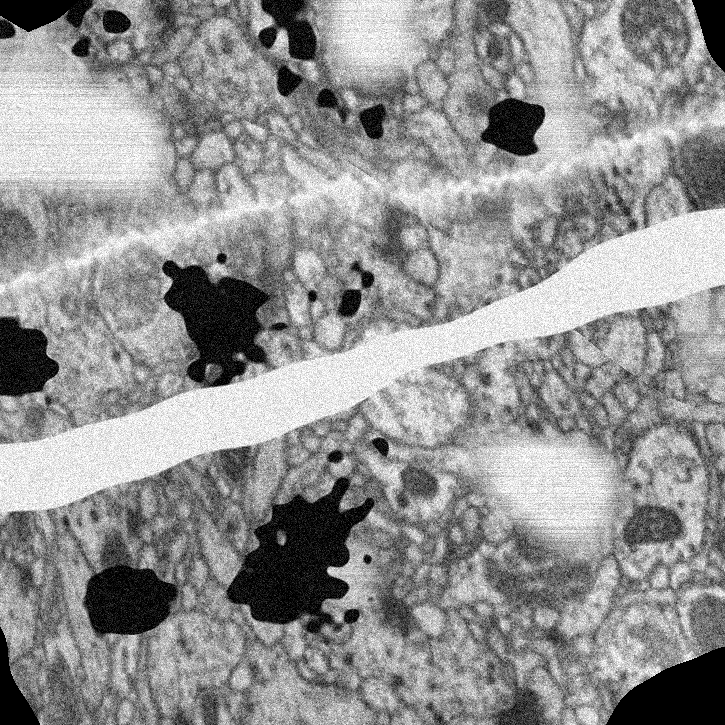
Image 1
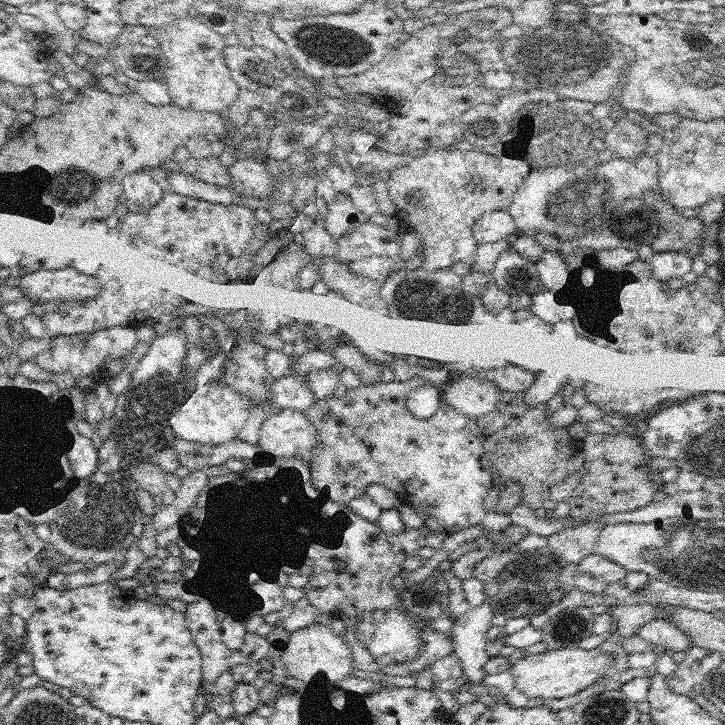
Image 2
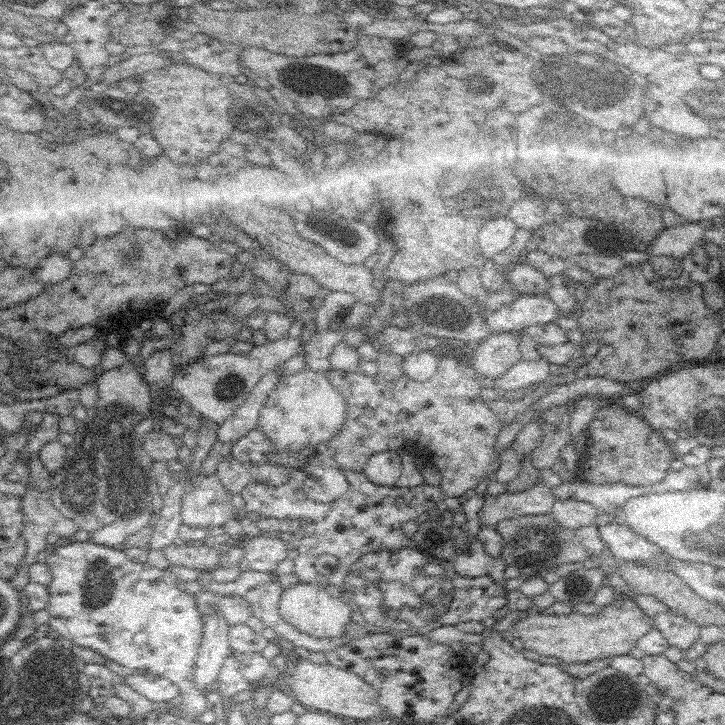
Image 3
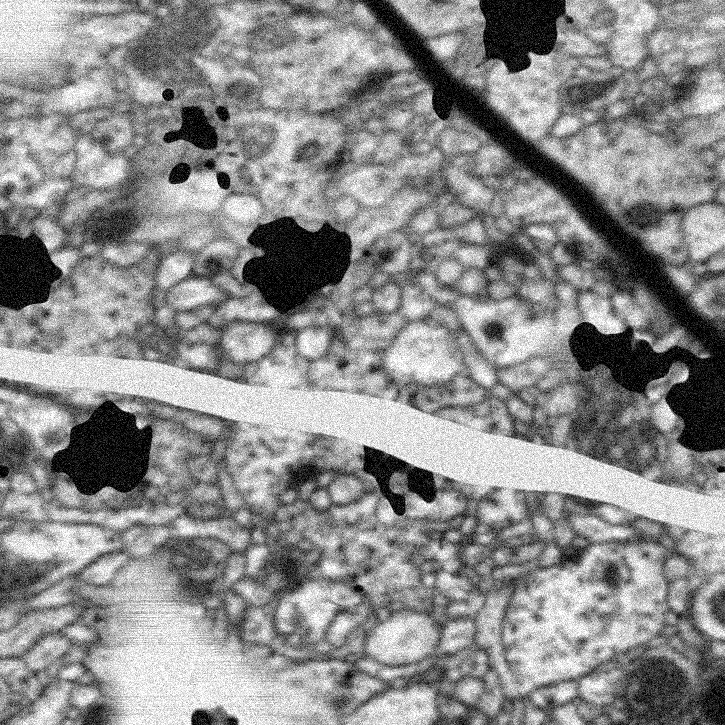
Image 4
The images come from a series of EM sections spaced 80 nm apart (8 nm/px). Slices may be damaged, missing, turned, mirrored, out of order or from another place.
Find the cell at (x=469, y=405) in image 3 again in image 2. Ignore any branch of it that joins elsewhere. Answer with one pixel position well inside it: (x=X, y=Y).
(x=366, y=437)

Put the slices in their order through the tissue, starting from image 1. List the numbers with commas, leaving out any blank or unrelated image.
1, 3, 4, 2

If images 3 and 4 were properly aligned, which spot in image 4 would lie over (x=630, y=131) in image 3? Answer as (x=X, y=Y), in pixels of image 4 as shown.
(x=129, y=105)

